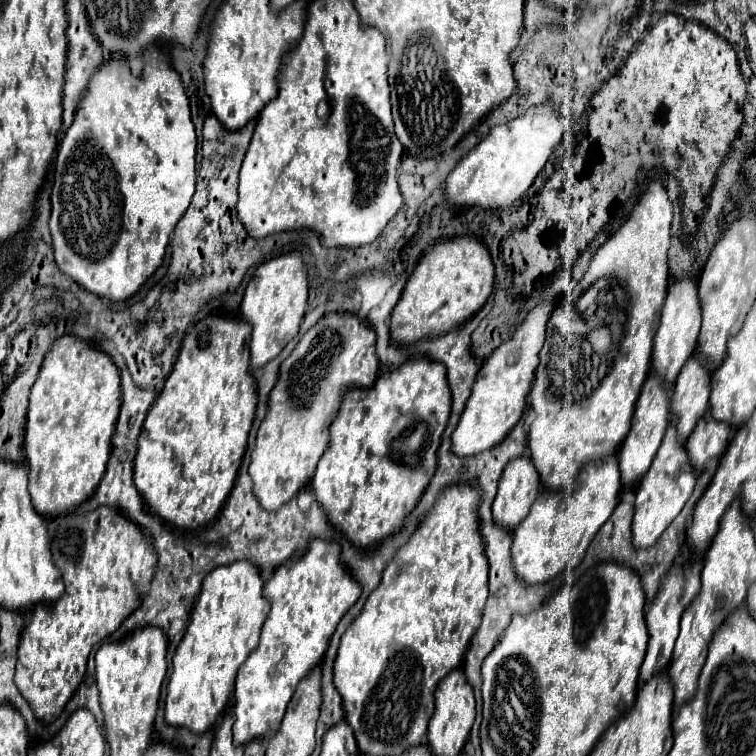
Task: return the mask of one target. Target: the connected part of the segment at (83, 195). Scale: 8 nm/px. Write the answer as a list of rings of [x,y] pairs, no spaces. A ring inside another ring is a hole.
[[[149,47],[143,51],[143,73],[139,77],[131,75],[129,59],[125,55],[111,57],[103,67],[97,69],[97,73],[91,77],[89,87],[83,95],[83,99],[77,105],[73,125],[61,139],[57,147],[57,157],[55,157],[55,183],[51,191],[51,237],[53,237],[53,249],[55,249],[55,263],[57,267],[77,281],[83,289],[89,293],[95,293],[99,297],[111,299],[111,301],[125,301],[131,295],[139,291],[139,287],[161,267],[169,237],[175,231],[177,223],[181,221],[185,209],[191,203],[191,197],[195,193],[195,157],[197,157],[197,137],[195,137],[195,127],[191,123],[191,109],[189,109],[189,97],[185,95],[181,75],[173,69],[169,59],[157,51],[155,47]]]

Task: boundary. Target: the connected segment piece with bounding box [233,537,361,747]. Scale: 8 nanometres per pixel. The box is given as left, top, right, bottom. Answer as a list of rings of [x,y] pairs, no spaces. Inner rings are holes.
[[[311,537],[301,555],[275,571],[263,595],[271,603],[271,611],[263,623],[261,641],[241,665],[235,683],[233,741],[237,747],[281,727],[297,683],[323,659],[339,619],[361,595],[361,585],[343,567],[337,543]]]

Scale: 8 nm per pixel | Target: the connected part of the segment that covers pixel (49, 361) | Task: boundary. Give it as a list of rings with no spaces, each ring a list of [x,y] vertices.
[[[63,335],[61,339],[57,339],[51,349],[45,355],[45,361],[41,365],[39,377],[31,387],[31,397],[29,397],[29,413],[27,413],[27,427],[25,427],[25,457],[29,461],[29,493],[31,493],[31,501],[33,507],[37,509],[37,513],[41,515],[59,515],[65,513],[71,507],[77,507],[79,503],[83,503],[99,485],[103,473],[105,473],[105,465],[111,453],[111,437],[115,433],[115,423],[117,423],[117,413],[119,413],[119,397],[121,397],[121,379],[119,379],[119,369],[113,365],[113,359],[101,351],[95,349],[93,345],[89,345],[85,339],[79,339],[77,335]]]

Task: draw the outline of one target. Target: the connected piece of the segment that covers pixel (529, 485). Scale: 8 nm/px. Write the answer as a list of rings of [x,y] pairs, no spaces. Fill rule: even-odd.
[[[527,455],[511,459],[499,479],[493,501],[493,519],[505,529],[515,529],[527,515],[539,491],[539,473]]]

